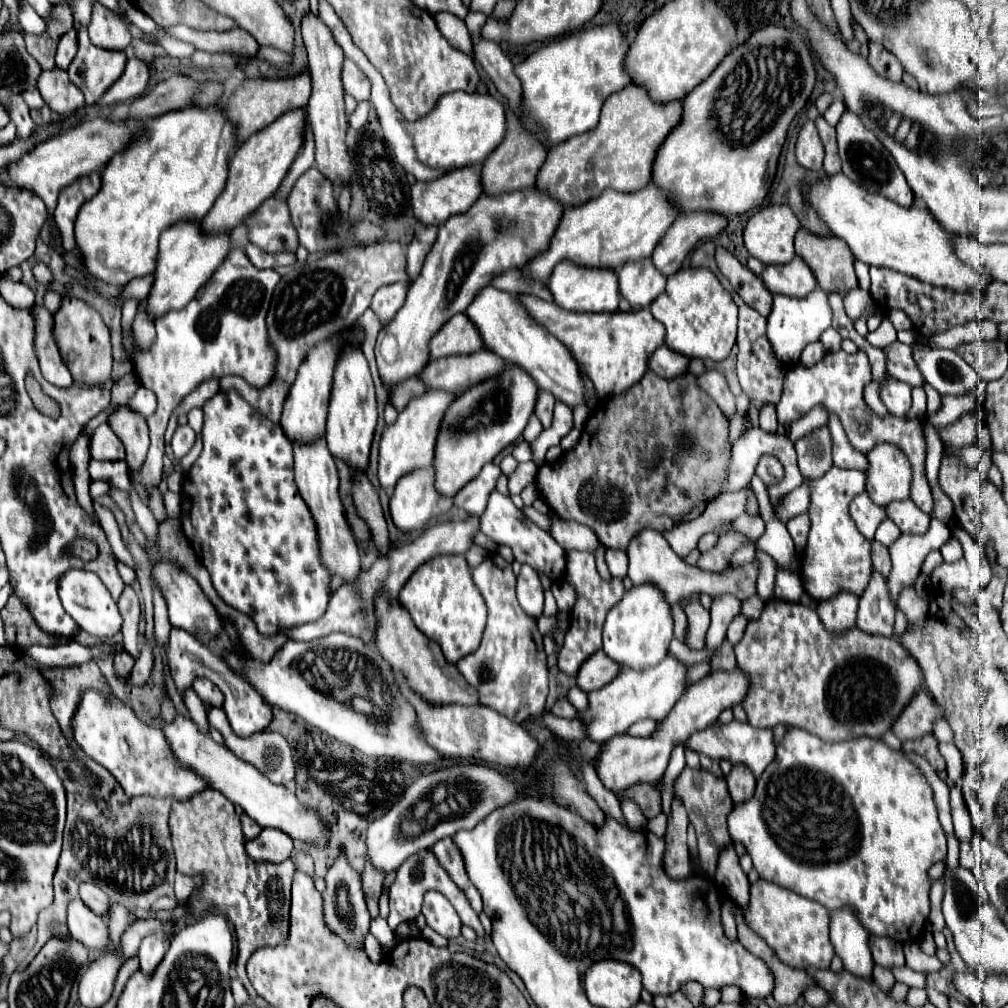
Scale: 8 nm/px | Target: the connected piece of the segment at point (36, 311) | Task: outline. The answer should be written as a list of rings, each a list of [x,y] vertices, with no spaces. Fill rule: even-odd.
[[[33,305],[31,315],[37,321],[33,343],[35,343],[35,355],[39,359],[43,377],[57,387],[69,387],[73,383],[73,378],[69,369],[67,369],[67,365],[63,363],[63,359],[59,355],[59,349],[57,349],[57,343],[51,335],[51,327],[53,327],[51,313],[41,305]]]

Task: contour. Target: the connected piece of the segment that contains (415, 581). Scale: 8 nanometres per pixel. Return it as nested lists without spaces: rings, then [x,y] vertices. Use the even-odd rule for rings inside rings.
[[[439,555],[417,567],[401,589],[399,601],[409,609],[417,629],[441,645],[447,661],[457,663],[477,649],[487,625],[487,605],[463,555]]]

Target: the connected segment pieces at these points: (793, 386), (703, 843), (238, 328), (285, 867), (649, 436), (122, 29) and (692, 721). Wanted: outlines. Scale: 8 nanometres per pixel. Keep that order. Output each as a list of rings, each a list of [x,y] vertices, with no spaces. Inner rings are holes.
[[[839,351],[839,353],[827,353],[825,359],[813,367],[803,367],[801,363],[795,367],[789,367],[789,373],[785,375],[785,389],[783,397],[777,405],[777,417],[779,423],[795,423],[799,417],[803,417],[809,409],[813,409],[817,403],[825,405],[829,413],[837,413],[841,417],[843,429],[849,437],[849,443],[861,451],[869,453],[871,447],[879,443],[893,443],[905,451],[913,465],[913,489],[911,489],[911,499],[925,511],[933,513],[933,495],[931,487],[927,483],[925,475],[925,455],[927,455],[927,441],[923,433],[923,423],[919,419],[901,419],[891,413],[879,417],[875,415],[865,399],[863,399],[863,389],[871,381],[871,365],[867,361],[867,355],[863,351],[857,351],[853,355]]]
[[[683,769],[683,773],[675,781],[675,795],[679,795],[683,799],[689,819],[695,825],[701,871],[709,879],[713,879],[719,851],[721,851],[721,847],[725,847],[731,841],[729,833],[727,833],[727,815],[729,815],[729,809],[733,809],[733,801],[727,791],[725,777],[715,777],[711,771],[703,771],[703,769],[699,769],[699,771]]]
[[[233,249],[185,309],[165,313],[165,317],[157,321],[155,343],[147,351],[133,355],[133,365],[141,385],[151,389],[159,401],[157,411],[147,419],[151,433],[147,459],[139,471],[129,469],[131,483],[143,501],[149,501],[149,493],[161,483],[165,455],[163,433],[171,413],[187,393],[191,393],[199,383],[223,375],[239,375],[257,389],[271,383],[275,349],[267,339],[265,315],[273,287],[279,279],[281,277],[275,269],[257,269],[243,249]]]
[[[207,789],[189,801],[175,801],[169,815],[169,829],[177,871],[189,877],[203,877],[201,885],[197,885],[189,897],[191,915],[201,917],[215,911],[233,923],[237,933],[237,977],[245,985],[251,1001],[257,1007],[265,1007],[265,1001],[261,1001],[261,997],[257,997],[249,985],[245,963],[259,947],[275,947],[285,943],[289,935],[293,861],[287,859],[283,863],[271,863],[249,857],[245,849],[247,839],[241,831],[241,821],[235,807],[223,793],[215,789]]]
[[[647,371],[645,377],[627,393],[611,397],[597,407],[597,411],[587,419],[579,443],[571,451],[563,453],[559,461],[545,463],[539,469],[537,489],[561,519],[577,521],[591,527],[605,547],[627,549],[629,541],[639,531],[653,527],[655,531],[665,533],[677,523],[683,523],[683,517],[697,509],[701,503],[711,503],[723,491],[729,475],[729,465],[729,419],[723,415],[719,405],[699,387],[697,375],[687,373],[675,379],[663,379],[657,373]],[[683,435],[691,435],[691,445],[685,443],[685,451],[681,445]]]
[[[93,5],[93,15],[89,23],[89,37],[95,45],[103,49],[125,49],[131,43],[131,21],[125,13],[115,13],[101,5]]]
[[[733,669],[729,673],[715,671],[715,673],[707,675],[705,679],[693,683],[693,689],[689,689],[689,693],[685,693],[685,697],[681,697],[681,701],[677,701],[677,705],[669,711],[669,715],[663,721],[659,721],[657,729],[649,737],[631,737],[631,735],[623,733],[623,735],[617,735],[607,741],[607,745],[603,747],[603,751],[597,759],[599,779],[613,793],[623,791],[635,783],[659,781],[661,775],[665,773],[671,751],[677,745],[685,745],[685,741],[693,733],[715,723],[715,719],[719,717],[719,713],[723,709],[727,709],[735,703],[741,703],[747,689],[749,689],[749,679],[745,679],[745,675],[739,669]]]

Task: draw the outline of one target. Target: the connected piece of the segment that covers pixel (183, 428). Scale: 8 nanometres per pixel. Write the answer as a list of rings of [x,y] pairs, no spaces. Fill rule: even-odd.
[[[179,425],[171,439],[171,449],[177,459],[181,459],[195,443],[195,431],[189,425]]]

